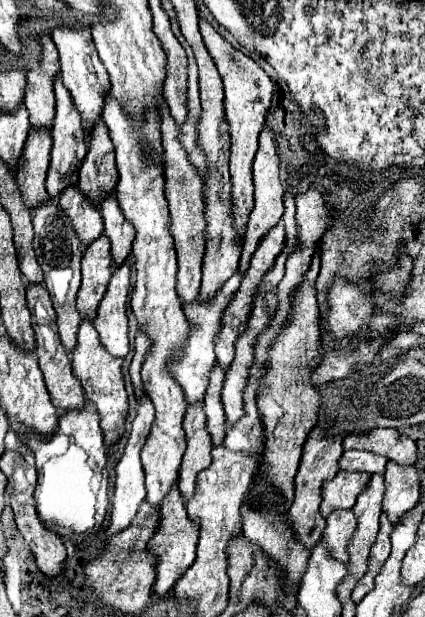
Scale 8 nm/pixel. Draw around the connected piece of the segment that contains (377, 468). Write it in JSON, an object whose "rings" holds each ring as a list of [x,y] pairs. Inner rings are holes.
{"rings":[[[350,450],[350,452],[344,452],[340,458],[342,470],[362,470],[362,472],[380,474],[380,476],[384,476],[386,464],[388,464],[388,458],[376,456],[372,452],[364,452],[364,450]]]}

